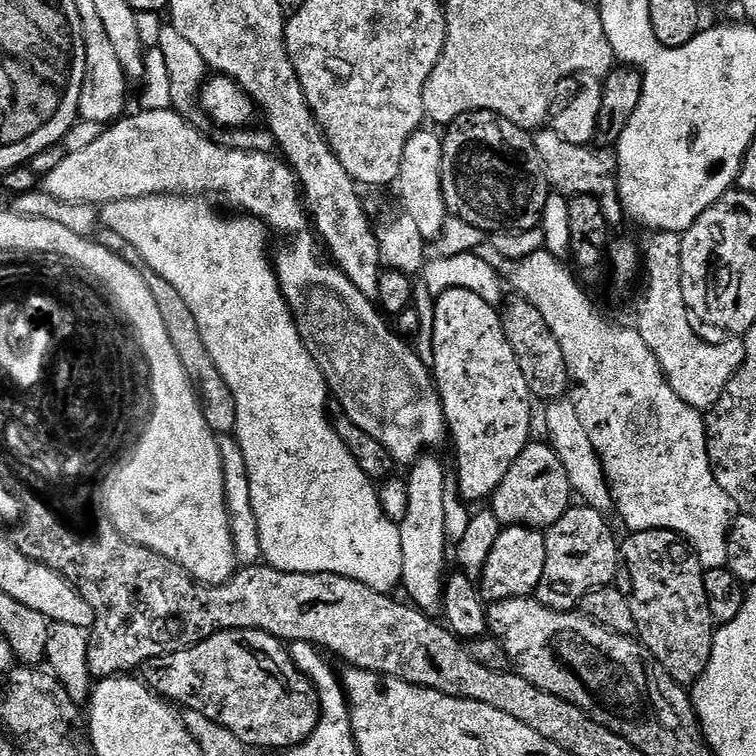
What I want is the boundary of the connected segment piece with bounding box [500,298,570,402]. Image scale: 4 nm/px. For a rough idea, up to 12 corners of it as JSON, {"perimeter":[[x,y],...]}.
{"perimeter":[[530,302],[500,321],[537,401],[570,388],[566,358]]}

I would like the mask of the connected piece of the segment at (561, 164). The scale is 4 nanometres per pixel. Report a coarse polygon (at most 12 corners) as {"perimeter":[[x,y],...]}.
{"perimeter":[[551,128],[533,136],[549,187],[625,219],[613,169]]}

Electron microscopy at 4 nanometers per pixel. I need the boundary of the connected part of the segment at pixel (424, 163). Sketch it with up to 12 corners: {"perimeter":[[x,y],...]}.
{"perimeter":[[421,130],[402,150],[399,207],[432,242],[450,213],[443,139]]}

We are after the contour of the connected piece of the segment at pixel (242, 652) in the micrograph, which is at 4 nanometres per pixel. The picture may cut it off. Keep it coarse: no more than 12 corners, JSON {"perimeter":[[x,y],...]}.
{"perimeter":[[219,632],[147,660],[157,696],[249,749],[320,717],[285,641]]}

